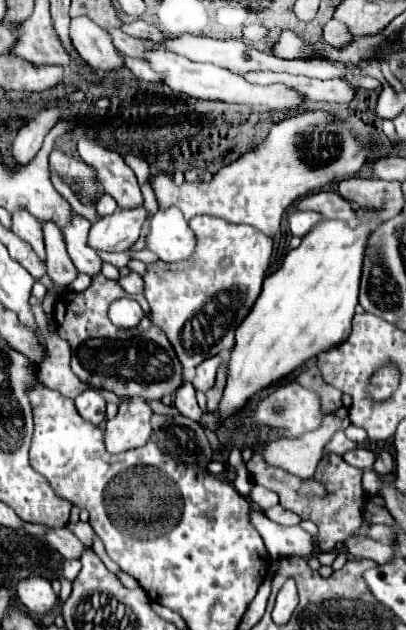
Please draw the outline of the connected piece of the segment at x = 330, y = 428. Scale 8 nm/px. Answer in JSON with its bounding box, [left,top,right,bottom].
[253,407,349,477]

